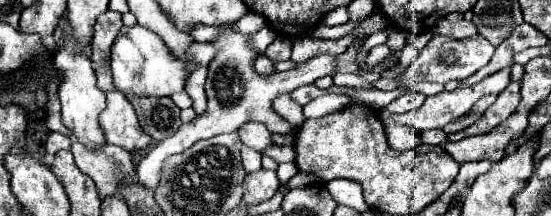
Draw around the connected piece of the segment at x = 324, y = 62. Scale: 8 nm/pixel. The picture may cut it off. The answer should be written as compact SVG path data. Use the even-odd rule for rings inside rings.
M219 25L219 29L221 29L221 35L211 41L217 47L217 55L209 63L209 73L207 73L207 83L205 83L205 91L207 91L207 99L209 99L207 111L203 115L197 115L191 123L183 123L175 135L157 143L141 159L141 163L137 165L137 177L139 177L139 183L149 187L149 189L157 187L157 181L161 177L161 169L163 169L165 159L169 155L181 153L183 149L191 147L199 139L209 139L209 137L215 137L215 135L221 135L221 133L233 133L249 121L263 123L271 133L291 133L291 131L295 131L295 127L289 121L285 121L281 115L275 113L273 99L281 93L289 93L289 91L293 91L301 85L313 83L319 77L335 75L335 59L337 59L335 55L319 55L315 59L309 59L307 63L301 63L297 69L287 71L287 73L259 75L253 69L253 63L259 57L259 53L255 53L251 49L249 35L235 31L235 25Z

